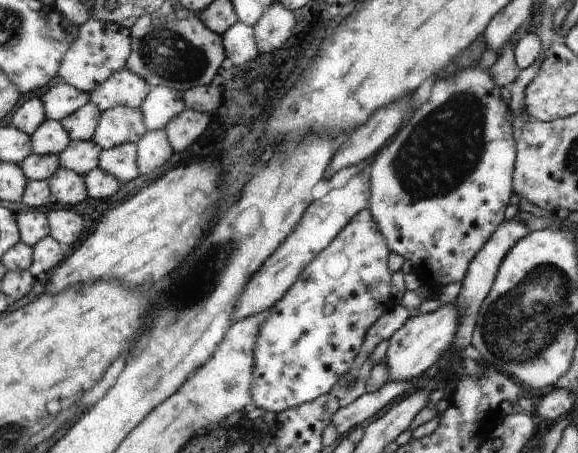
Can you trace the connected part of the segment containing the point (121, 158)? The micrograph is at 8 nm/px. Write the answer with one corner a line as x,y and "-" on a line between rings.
128,143
114,149
104,149
100,160
101,168
118,177
124,184
136,180
141,175
139,144

